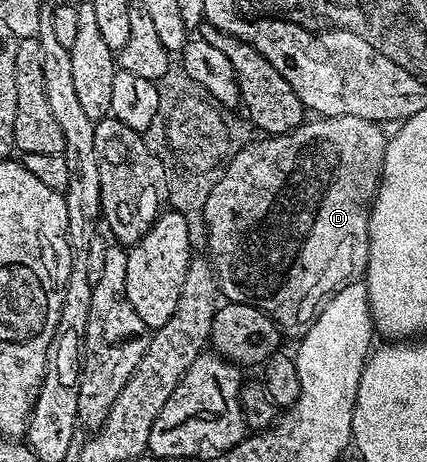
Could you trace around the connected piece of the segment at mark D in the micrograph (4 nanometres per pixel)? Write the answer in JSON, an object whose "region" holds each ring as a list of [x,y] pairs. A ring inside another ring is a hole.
{"region":[[[321,116],[310,120],[303,121],[288,134],[276,134],[273,136],[263,137],[263,142],[254,142],[251,146],[243,145],[238,154],[235,154],[225,173],[217,184],[212,188],[211,195],[207,198],[207,204],[204,211],[206,218],[206,242],[210,245],[209,261],[214,267],[214,275],[218,277],[218,289],[221,297],[226,302],[239,302],[255,306],[260,312],[267,314],[273,322],[280,327],[281,333],[286,334],[290,340],[301,340],[306,335],[304,332],[298,332],[302,324],[306,322],[311,325],[314,321],[312,312],[319,312],[318,309],[312,308],[318,296],[316,294],[316,284],[328,264],[328,260],[334,256],[336,248],[340,242],[346,240],[346,271],[353,275],[356,270],[356,263],[365,264],[368,260],[370,251],[370,207],[374,205],[374,198],[378,194],[378,183],[382,176],[382,165],[386,155],[386,144],[388,134],[385,134],[383,127],[377,122],[360,120],[360,116],[344,116],[343,118],[324,118]]]}

